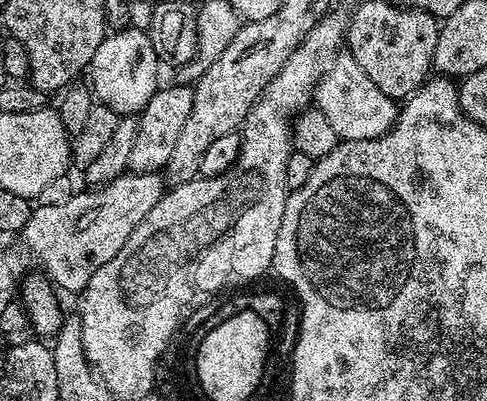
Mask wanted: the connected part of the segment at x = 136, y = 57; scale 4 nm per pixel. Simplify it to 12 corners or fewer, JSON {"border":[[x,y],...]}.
{"border":[[132,25],[104,36],[92,94],[121,117],[142,112],[161,60]]}

